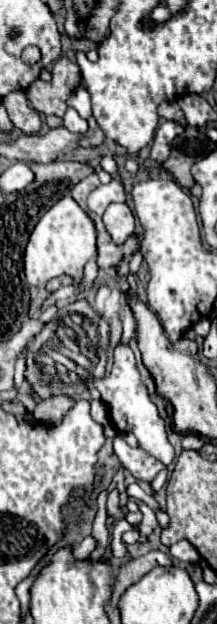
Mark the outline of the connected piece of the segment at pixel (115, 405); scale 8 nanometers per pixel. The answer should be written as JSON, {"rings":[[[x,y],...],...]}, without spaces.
{"rings":[[[122,340],[118,342],[118,346],[114,348],[114,366],[112,366],[110,374],[106,374],[102,378],[96,378],[94,386],[98,388],[100,398],[106,404],[108,412],[120,416],[118,422],[116,422],[116,428],[120,432],[132,432],[138,438],[140,448],[144,448],[146,452],[150,452],[154,458],[158,458],[162,464],[168,466],[174,460],[174,448],[168,442],[166,422],[158,414],[156,404],[150,400],[150,394],[148,394],[144,382],[140,380],[136,358],[134,358],[134,352],[128,344],[124,344]]]}

